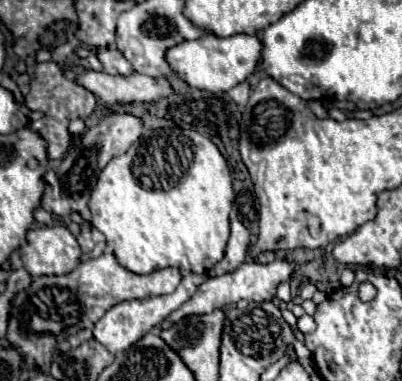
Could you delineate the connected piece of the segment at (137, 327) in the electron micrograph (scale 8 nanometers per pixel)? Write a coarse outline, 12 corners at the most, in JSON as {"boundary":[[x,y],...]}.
{"boundary":[[185,275],[161,297],[113,305],[93,329],[111,353],[161,325],[203,283]]}

